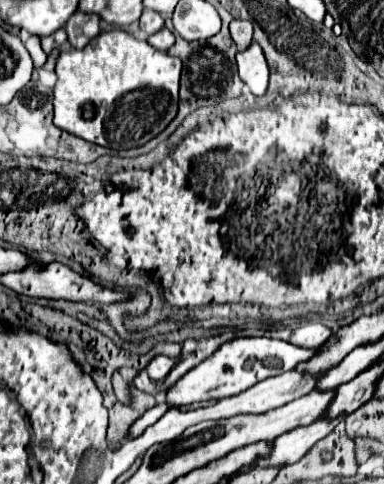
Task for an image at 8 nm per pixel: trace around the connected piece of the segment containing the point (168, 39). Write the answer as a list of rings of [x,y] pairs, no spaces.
[[[164,27],[164,29],[160,29],[158,33],[150,35],[150,37],[148,37],[148,43],[150,43],[152,47],[156,47],[158,51],[168,51],[168,49],[174,45],[174,35]]]

